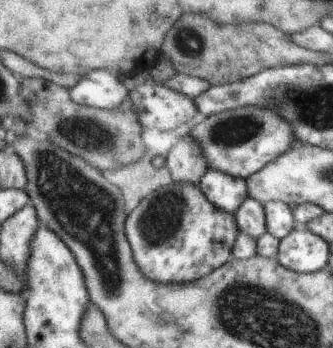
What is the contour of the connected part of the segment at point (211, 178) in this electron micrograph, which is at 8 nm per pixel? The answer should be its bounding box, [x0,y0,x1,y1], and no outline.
[199,168,247,215]

